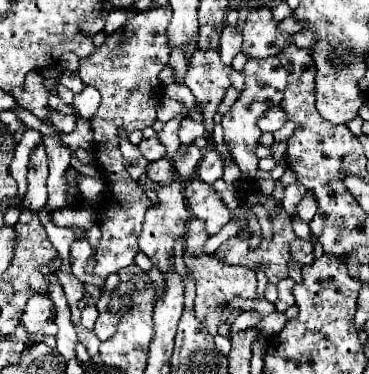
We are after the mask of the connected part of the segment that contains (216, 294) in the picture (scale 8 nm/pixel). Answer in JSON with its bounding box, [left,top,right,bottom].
[185,219,257,337]

